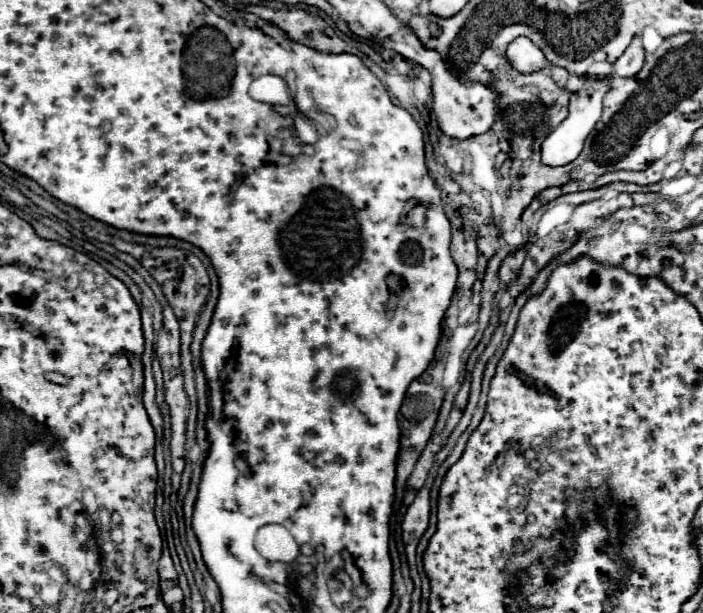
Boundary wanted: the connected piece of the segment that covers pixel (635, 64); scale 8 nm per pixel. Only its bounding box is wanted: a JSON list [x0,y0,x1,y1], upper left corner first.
[615,37,645,77]

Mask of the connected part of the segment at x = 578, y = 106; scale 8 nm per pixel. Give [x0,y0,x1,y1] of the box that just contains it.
[541,79,611,167]

